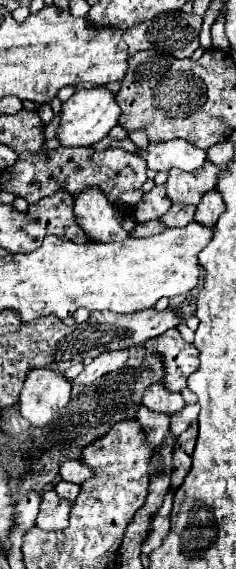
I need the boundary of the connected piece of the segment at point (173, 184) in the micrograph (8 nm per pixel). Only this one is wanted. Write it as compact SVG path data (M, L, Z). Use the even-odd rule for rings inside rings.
M210 160L202 164L202 168L194 172L182 172L178 168L170 170L166 190L172 202L182 202L182 204L198 204L202 196L210 190L216 188L216 178L218 178L218 168Z

